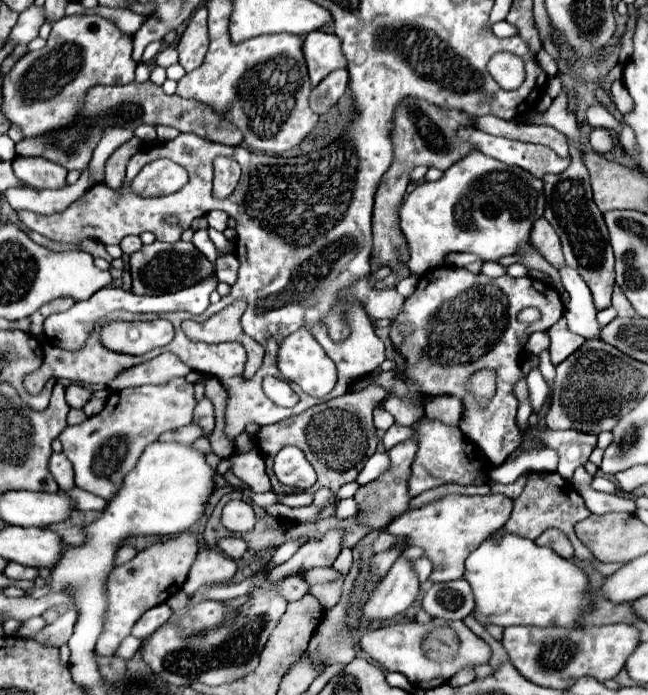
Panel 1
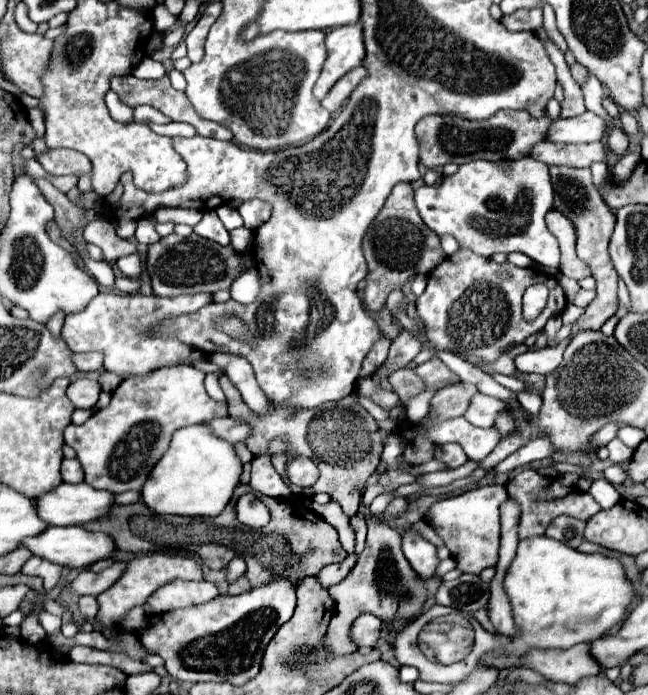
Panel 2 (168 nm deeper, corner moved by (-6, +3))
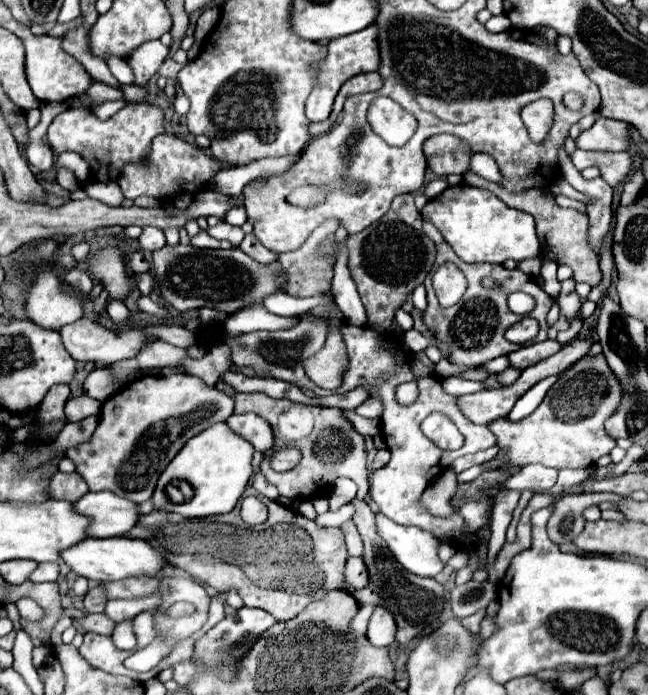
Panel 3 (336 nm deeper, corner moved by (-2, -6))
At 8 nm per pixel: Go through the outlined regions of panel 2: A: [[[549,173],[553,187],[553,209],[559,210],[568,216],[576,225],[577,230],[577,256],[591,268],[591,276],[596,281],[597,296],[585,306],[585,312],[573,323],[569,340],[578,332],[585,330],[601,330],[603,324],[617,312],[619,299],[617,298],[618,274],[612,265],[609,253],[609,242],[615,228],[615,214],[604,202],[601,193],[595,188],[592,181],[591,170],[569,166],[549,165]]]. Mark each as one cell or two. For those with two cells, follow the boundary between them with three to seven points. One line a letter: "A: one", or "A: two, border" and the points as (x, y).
A: one

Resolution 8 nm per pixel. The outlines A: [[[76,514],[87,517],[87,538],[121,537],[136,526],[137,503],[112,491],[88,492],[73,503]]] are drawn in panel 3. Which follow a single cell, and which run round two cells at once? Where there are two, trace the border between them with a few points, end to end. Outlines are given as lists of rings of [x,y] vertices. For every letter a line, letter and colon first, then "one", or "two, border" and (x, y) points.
A: one

